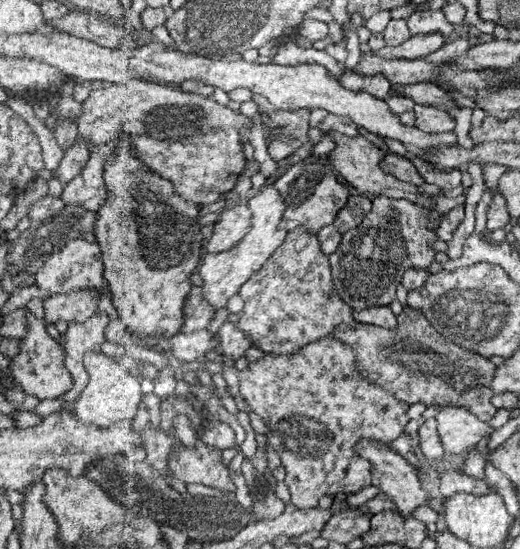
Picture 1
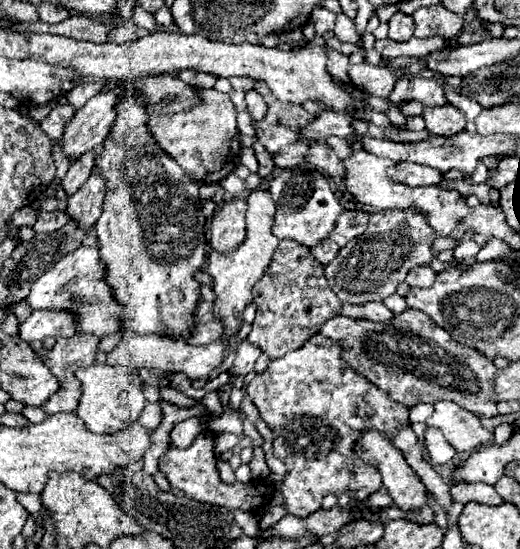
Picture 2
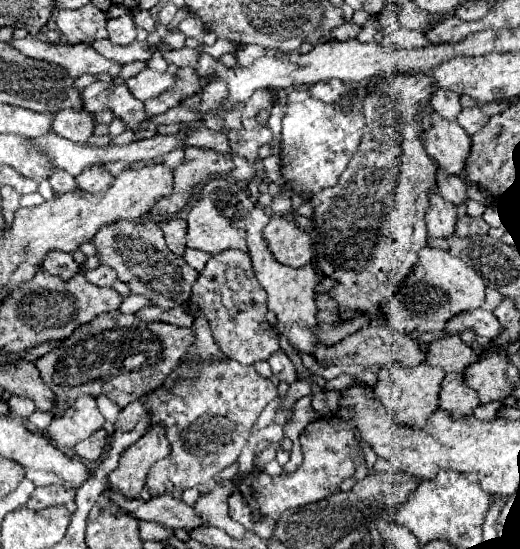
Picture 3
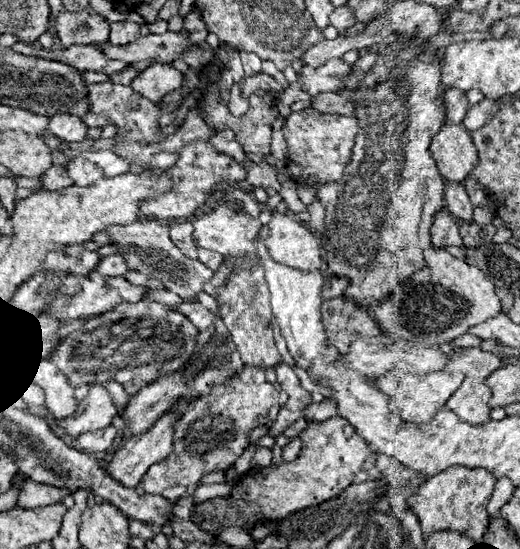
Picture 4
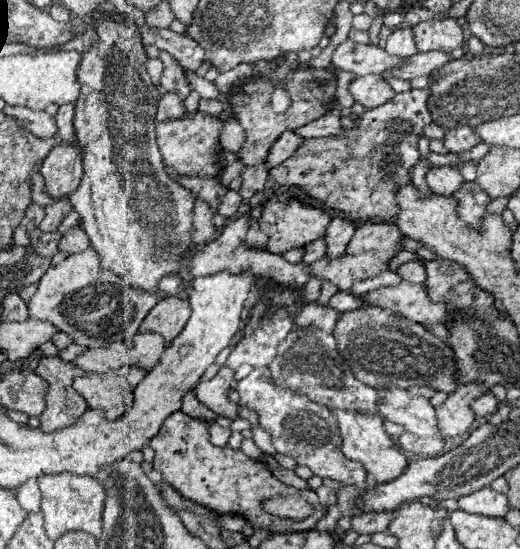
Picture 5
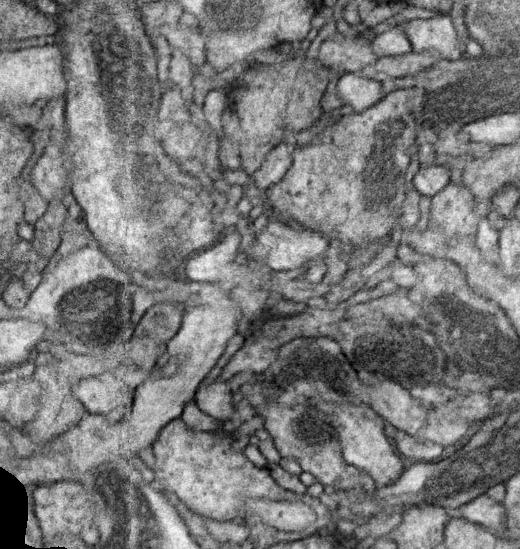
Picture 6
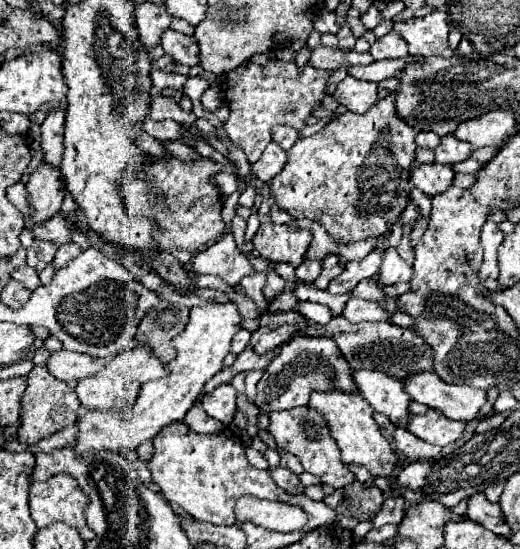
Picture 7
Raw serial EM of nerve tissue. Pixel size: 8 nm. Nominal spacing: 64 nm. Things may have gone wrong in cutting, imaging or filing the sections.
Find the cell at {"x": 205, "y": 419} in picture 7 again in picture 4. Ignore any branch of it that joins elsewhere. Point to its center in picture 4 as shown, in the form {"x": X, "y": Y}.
{"x": 320, "y": 411}

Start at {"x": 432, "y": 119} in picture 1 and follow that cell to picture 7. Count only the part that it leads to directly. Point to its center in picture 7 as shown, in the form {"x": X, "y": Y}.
{"x": 451, "y": 151}

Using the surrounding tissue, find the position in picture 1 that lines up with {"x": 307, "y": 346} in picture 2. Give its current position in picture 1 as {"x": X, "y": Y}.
{"x": 306, "y": 351}

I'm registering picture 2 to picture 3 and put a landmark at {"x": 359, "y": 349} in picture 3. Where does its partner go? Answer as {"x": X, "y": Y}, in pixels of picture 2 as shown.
{"x": 163, "y": 356}

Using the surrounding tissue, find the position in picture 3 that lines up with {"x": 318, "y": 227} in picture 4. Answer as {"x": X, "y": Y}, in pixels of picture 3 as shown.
{"x": 313, "y": 231}

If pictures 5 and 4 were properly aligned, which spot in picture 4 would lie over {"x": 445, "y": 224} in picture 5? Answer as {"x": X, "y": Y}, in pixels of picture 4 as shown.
{"x": 83, "y": 213}

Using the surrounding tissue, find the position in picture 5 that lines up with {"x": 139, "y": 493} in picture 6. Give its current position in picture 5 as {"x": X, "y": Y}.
{"x": 137, "y": 485}

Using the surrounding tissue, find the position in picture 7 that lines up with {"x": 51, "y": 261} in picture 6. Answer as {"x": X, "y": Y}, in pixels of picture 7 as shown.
{"x": 49, "y": 264}

